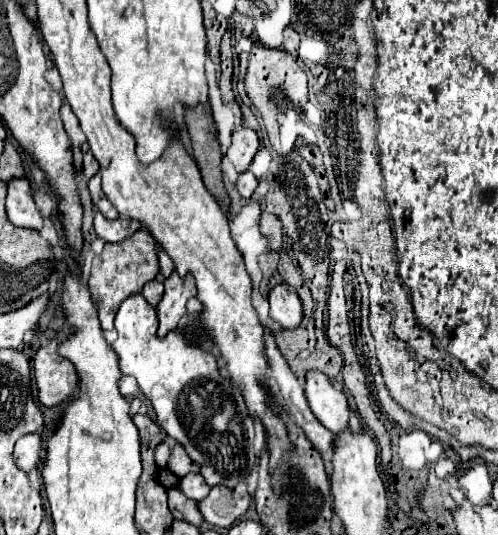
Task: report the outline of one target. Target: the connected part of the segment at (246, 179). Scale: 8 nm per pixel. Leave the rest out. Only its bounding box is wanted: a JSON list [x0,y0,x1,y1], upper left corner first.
[235,170,259,200]

